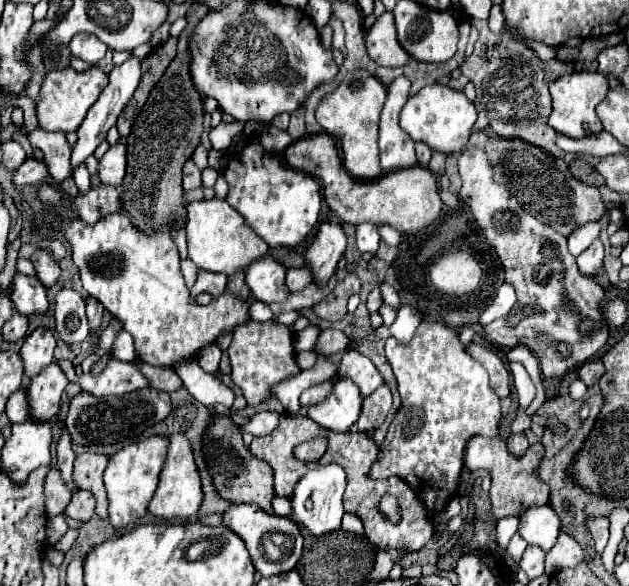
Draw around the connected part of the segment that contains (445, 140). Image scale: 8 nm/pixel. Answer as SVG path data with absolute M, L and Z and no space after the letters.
M439 83L423 87L417 95L411 95L399 119L401 127L409 133L413 141L423 141L433 151L441 151L447 155L461 153L465 149L475 121L477 121L477 109L465 97L465 93L455 91L447 85L439 85Z

